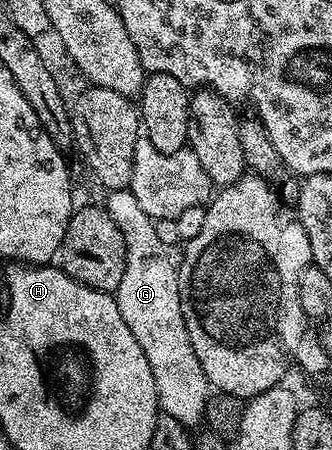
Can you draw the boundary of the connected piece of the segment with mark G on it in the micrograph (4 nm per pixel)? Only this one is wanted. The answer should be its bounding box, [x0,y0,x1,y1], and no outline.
[105,188,210,427]

